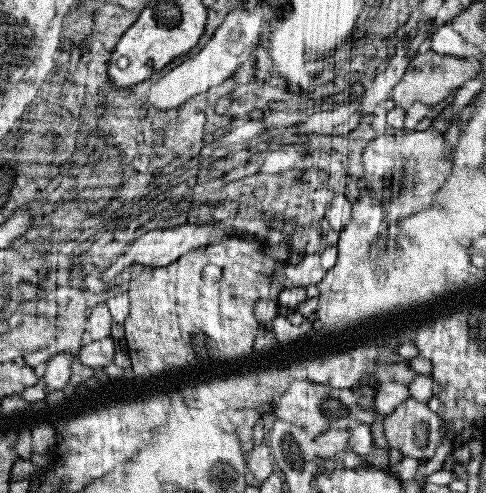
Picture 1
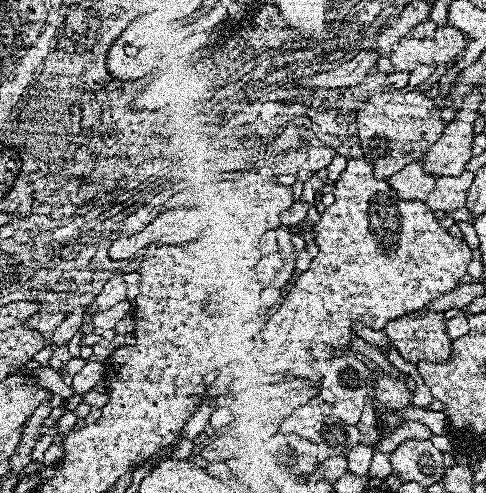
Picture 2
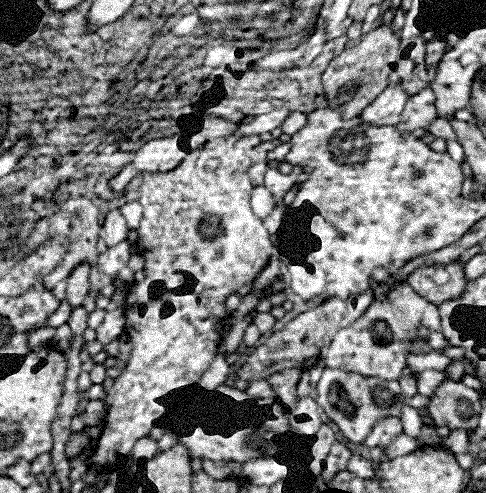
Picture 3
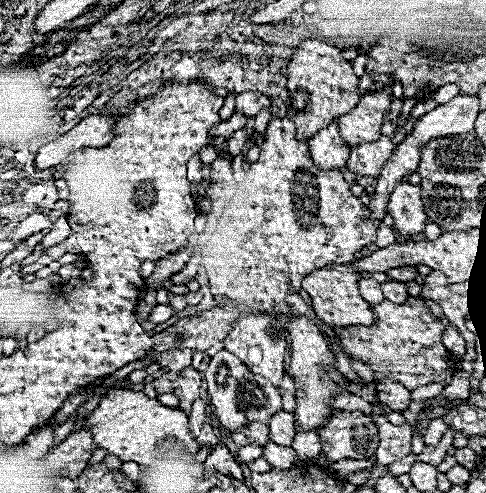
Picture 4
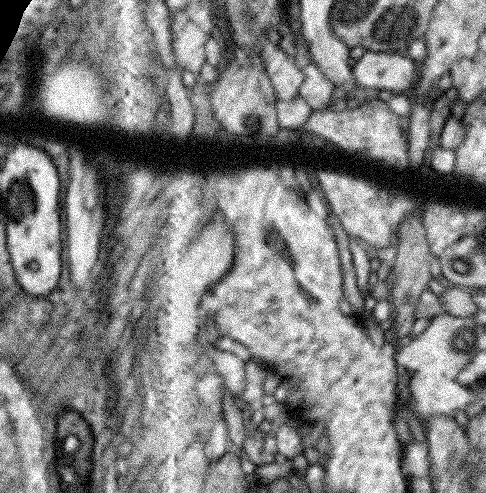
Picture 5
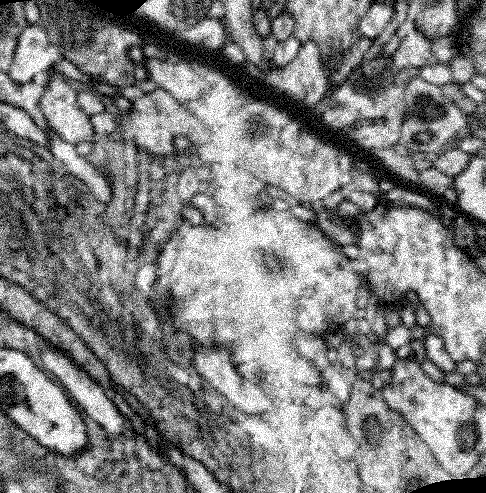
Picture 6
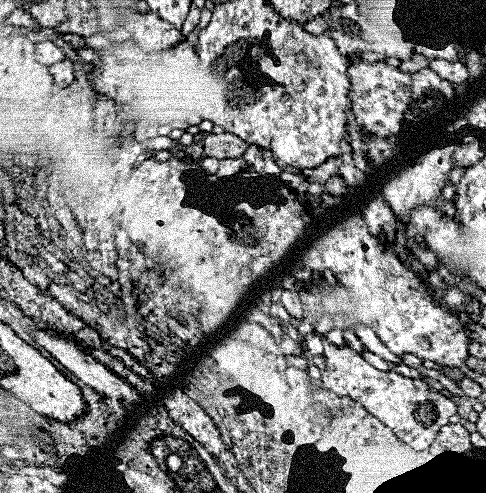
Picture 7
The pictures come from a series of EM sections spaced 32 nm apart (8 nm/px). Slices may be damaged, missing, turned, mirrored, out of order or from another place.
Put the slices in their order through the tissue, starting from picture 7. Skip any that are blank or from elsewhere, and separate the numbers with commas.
7, 6, 4, 5, 2, 3, 1

